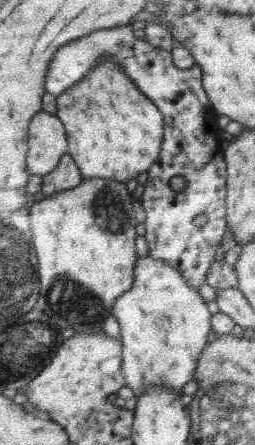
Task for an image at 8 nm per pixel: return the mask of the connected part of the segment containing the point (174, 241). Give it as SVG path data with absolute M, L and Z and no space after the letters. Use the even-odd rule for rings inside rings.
M129 24L117 25L96 30L84 38L76 38L76 42L60 46L48 64L44 90L58 96L74 86L98 63L112 61L132 81L136 90L156 106L163 119L160 154L146 171L147 182L143 185L143 193L137 203L145 212L143 223L147 256L167 262L180 273L188 286L198 290L205 283L208 267L214 261L214 250L219 247L227 228L221 130L201 88L200 69L196 65L184 70L176 68L169 51L154 48L143 38L135 38L132 31ZM172 175L180 175L186 182L180 192L170 188ZM201 212L206 215L206 224L196 228L192 221Z

